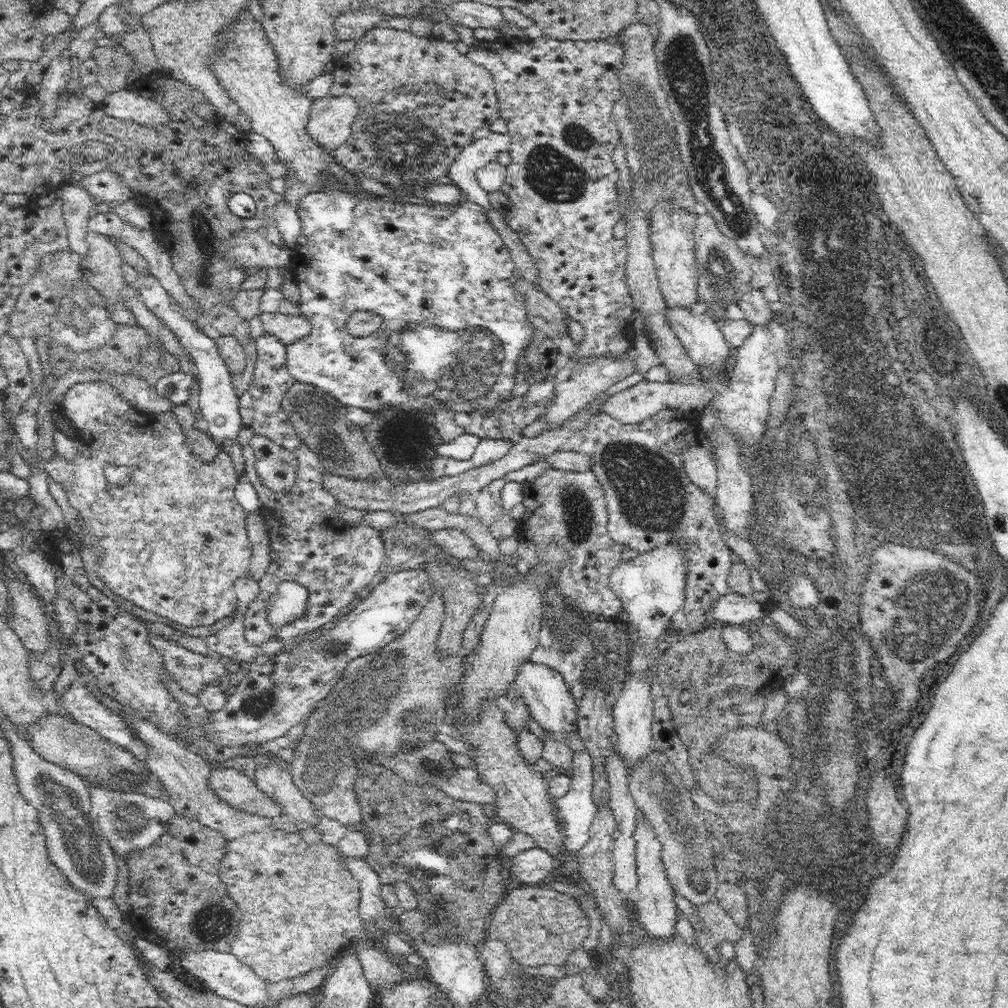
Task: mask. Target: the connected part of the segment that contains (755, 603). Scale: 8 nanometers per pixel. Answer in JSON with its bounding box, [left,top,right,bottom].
[708,590,769,626]

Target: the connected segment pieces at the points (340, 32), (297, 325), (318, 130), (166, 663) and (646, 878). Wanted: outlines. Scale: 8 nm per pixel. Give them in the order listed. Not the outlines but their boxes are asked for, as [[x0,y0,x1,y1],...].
[[333,9,383,43],[260,312,310,346],[306,96,359,156],[148,633,227,697],[633,813,679,942]]

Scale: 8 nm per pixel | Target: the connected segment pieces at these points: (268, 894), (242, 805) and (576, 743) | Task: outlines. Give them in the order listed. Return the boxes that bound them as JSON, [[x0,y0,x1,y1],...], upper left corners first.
[[219,829,365,983],[208,768,282,818],[513,660,584,754]]

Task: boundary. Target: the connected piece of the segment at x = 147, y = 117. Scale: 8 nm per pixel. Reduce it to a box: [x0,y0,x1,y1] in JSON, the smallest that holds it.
[103,89,172,126]

